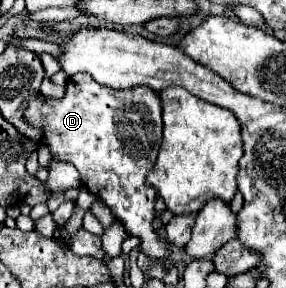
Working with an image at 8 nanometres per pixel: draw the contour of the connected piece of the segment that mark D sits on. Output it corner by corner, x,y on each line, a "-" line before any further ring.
78,73
68,79
62,99
34,95
28,101
24,119
42,131
52,157
70,161
80,171
82,185
110,207
130,235
142,239
140,249
148,257
162,259
168,255
168,249
152,229
156,189
146,183
146,173
154,165
162,143
162,103
156,91
150,87
118,91

